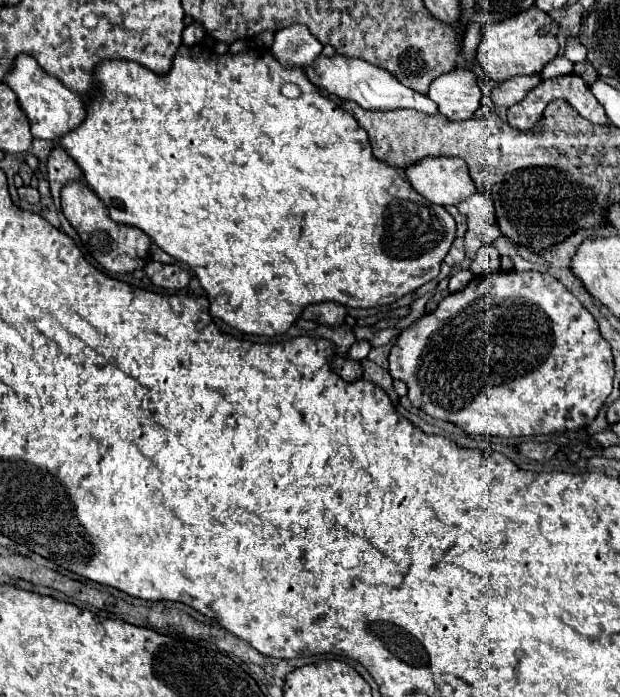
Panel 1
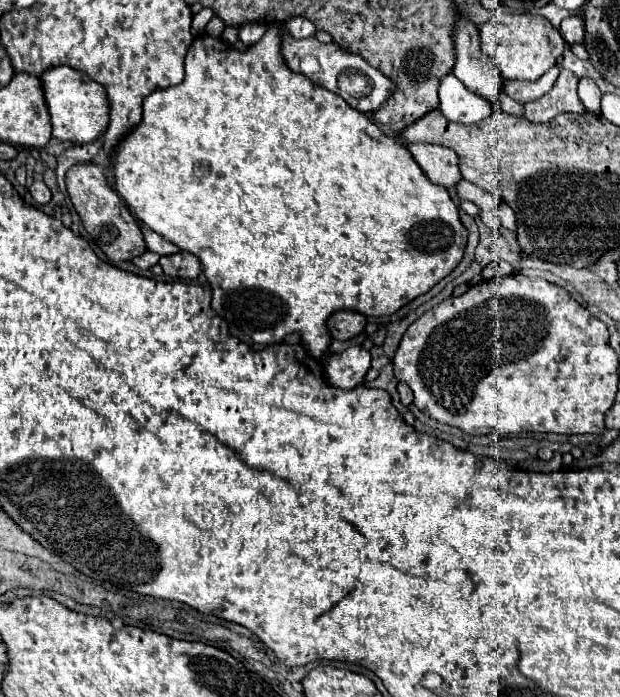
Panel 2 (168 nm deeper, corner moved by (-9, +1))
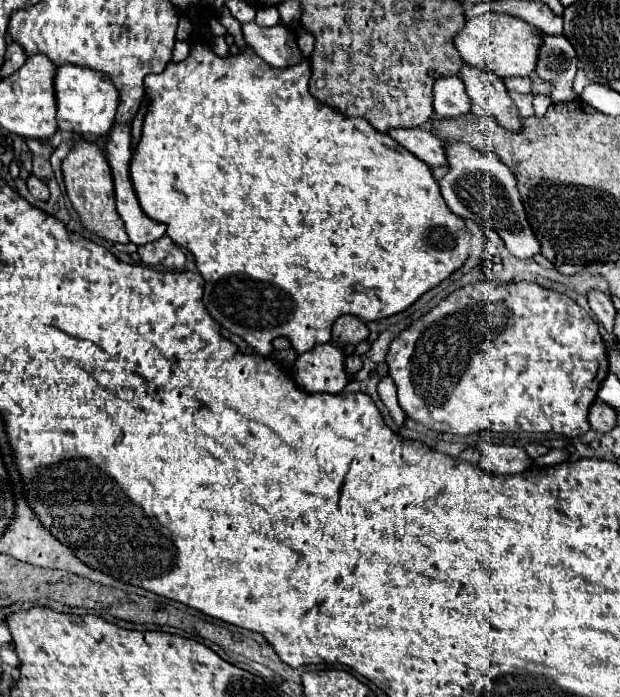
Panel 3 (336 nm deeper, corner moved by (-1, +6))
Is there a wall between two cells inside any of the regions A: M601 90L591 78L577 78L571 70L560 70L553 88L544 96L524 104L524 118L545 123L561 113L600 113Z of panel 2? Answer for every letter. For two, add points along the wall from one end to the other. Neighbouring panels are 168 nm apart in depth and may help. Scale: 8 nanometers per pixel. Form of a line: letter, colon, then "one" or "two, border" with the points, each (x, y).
A: two, border (578, 79), (577, 94), (582, 104), (588, 110)

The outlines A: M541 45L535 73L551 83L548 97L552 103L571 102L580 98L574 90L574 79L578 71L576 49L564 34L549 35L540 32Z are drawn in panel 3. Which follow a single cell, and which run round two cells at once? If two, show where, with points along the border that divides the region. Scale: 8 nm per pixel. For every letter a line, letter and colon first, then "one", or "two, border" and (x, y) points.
A: one

